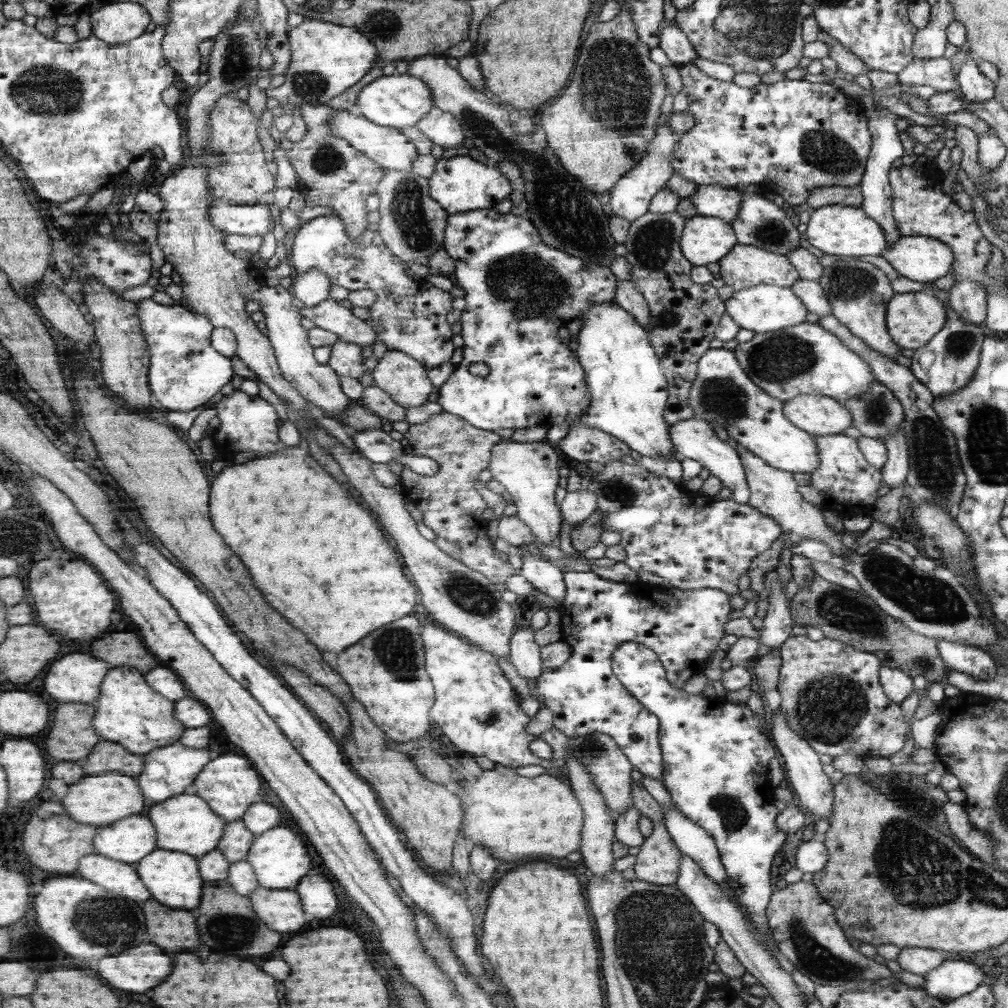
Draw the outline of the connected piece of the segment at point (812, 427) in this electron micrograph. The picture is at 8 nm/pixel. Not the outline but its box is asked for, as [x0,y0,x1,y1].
[784,394,853,436]

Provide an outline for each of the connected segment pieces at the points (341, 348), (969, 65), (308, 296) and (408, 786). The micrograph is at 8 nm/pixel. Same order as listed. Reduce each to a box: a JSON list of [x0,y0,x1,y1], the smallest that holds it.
[[327,340,366,378],[955,52,995,102],[289,268,331,308],[341,695,464,877]]

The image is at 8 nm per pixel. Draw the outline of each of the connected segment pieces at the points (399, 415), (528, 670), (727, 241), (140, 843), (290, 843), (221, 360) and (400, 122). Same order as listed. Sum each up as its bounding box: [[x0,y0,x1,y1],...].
[[359,385,407,421],[510,624,542,681],[683,216,737,266],[94,814,158,865],[246,824,312,890],[137,298,234,412],[355,74,433,131]]

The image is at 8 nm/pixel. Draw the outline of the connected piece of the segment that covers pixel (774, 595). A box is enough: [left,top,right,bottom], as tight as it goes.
[758,570,794,651]

